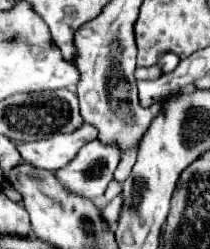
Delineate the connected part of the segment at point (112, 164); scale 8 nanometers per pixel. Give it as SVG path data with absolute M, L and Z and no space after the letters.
M94 140L78 152L78 158L74 158L70 166L58 170L56 176L70 192L84 198L100 198L106 192L116 166L120 164L120 158L122 150L118 144Z

